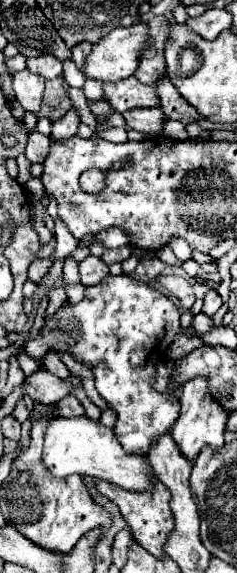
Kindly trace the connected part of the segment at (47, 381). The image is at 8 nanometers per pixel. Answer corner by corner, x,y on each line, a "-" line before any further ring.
36,371
34,375
28,377
28,387
26,387
26,395
32,397
38,403
50,405
50,403
58,403
62,401
66,395
72,393
72,389
82,387
82,377
80,375
68,375
66,379
60,379
56,375
52,375
50,371

